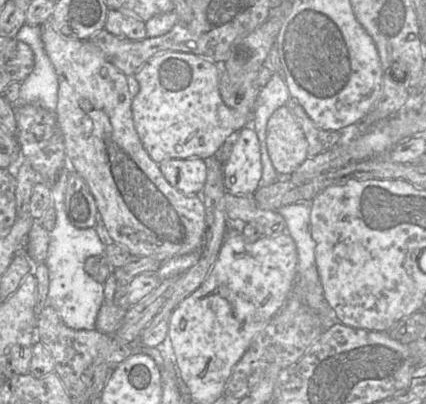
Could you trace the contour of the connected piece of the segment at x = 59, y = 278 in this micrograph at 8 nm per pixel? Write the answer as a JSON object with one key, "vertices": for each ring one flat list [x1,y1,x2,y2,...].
{"vertices":[[68,163,59,172,55,184,50,186,51,206,56,213,56,222,49,233,49,246,45,259,49,274,48,304,56,310,67,327,75,330,92,330,95,329,97,314,104,302,104,285,84,271,84,263,90,256,103,255,105,246,113,241,107,235,98,210,96,225,93,228,79,229,69,221,64,201,67,180,71,171]]}

